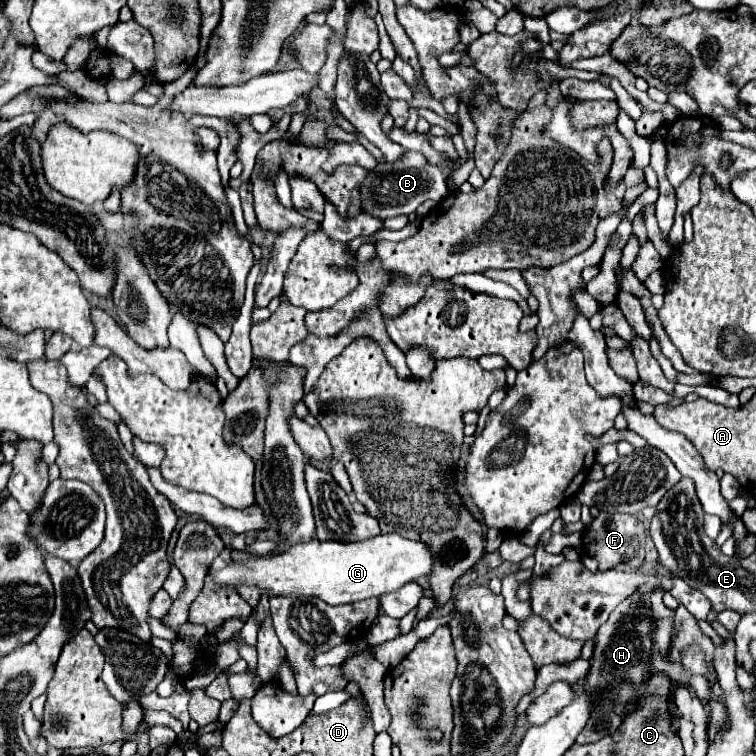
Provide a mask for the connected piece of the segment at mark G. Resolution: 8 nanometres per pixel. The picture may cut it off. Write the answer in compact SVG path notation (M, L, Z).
M378 534L360 542L320 542L312 540L304 546L290 546L272 558L256 558L248 562L234 560L224 570L208 570L220 586L236 588L240 584L264 588L266 594L278 596L316 596L328 604L350 604L366 598L380 598L394 592L416 578L432 574L432 548L422 540L410 540L400 534Z

